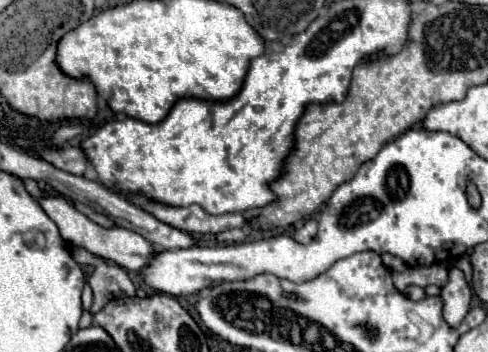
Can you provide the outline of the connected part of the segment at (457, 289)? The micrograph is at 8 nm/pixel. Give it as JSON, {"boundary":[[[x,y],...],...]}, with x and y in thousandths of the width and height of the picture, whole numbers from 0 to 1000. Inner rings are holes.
{"boundary":[[[926,759],[918,767],[918,807],[906,818],[902,847],[910,858],[910,903],[922,926],[939,932],[955,886],[963,881],[967,824],[945,767]]]}

